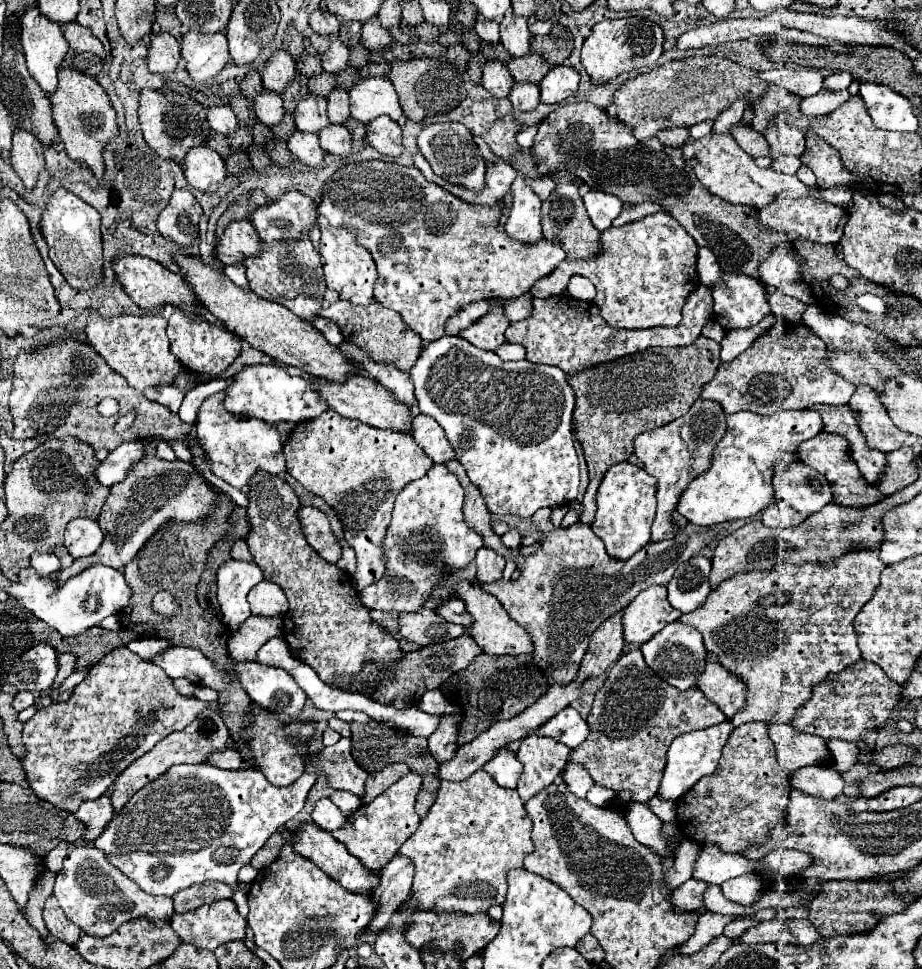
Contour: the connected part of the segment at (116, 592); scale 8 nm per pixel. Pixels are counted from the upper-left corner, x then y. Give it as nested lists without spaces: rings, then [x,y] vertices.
[[[95,564],[79,572],[77,576],[69,578],[63,586],[55,586],[55,576],[39,576],[33,568],[25,568],[17,576],[19,580],[11,582],[11,586],[5,588],[7,596],[63,636],[77,636],[97,626],[103,618],[123,610],[129,604],[131,596],[129,584],[125,582],[123,574],[103,564]]]

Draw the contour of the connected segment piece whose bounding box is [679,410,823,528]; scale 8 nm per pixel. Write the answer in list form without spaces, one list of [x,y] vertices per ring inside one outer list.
[[[799,410],[799,412],[777,412],[773,416],[761,416],[753,412],[737,412],[727,416],[727,432],[717,442],[713,450],[713,460],[707,472],[693,478],[687,488],[681,492],[679,512],[691,522],[701,528],[711,528],[729,520],[737,518],[751,518],[759,514],[773,502],[773,488],[769,488],[769,480],[773,478],[773,464],[783,458],[785,454],[795,454],[797,444],[817,436],[823,430],[821,416],[813,410]]]

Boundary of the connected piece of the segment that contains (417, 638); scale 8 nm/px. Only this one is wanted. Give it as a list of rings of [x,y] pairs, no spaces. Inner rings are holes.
[[[423,608],[421,612],[413,614],[401,614],[399,626],[401,626],[401,636],[407,638],[409,642],[417,642],[419,646],[447,642],[459,638],[465,632],[461,626],[447,622],[429,608]]]

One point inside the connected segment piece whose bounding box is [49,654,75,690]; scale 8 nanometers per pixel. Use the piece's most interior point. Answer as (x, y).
(66, 667)

